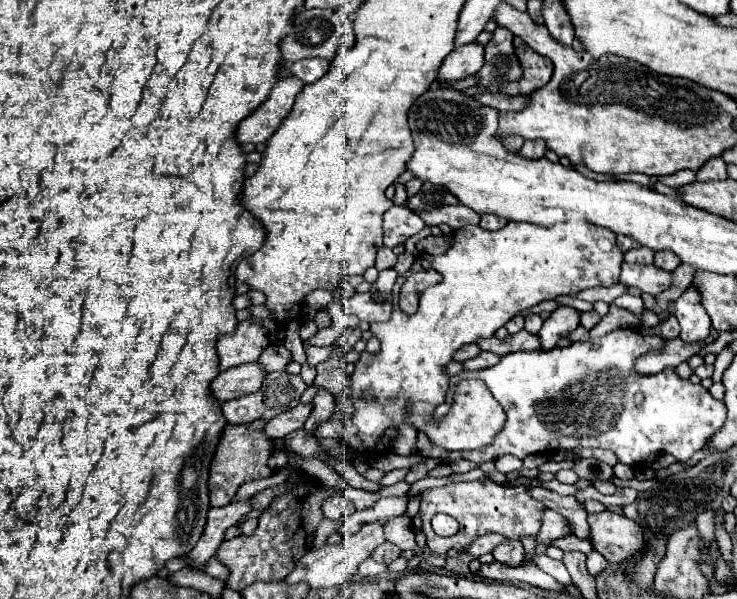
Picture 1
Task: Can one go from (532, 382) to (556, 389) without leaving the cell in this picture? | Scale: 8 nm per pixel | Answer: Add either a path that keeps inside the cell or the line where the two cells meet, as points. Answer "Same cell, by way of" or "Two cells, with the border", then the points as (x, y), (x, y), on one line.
Same cell, by way of (544, 382)

